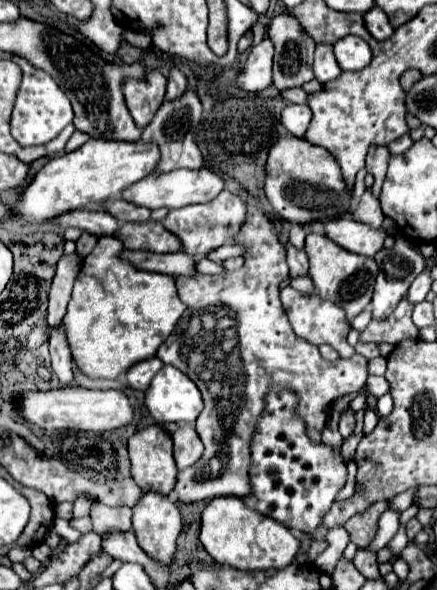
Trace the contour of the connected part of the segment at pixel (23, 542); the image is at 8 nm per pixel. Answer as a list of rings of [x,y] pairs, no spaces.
[[[17,483],[17,489],[29,499],[31,503],[31,519],[29,525],[25,527],[25,533],[17,539],[19,547],[33,547],[39,545],[41,541],[45,541],[51,525],[53,525],[53,503],[49,501],[49,497],[33,487],[25,487]]]

